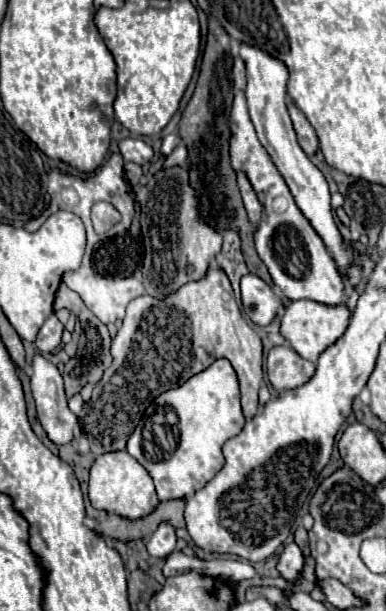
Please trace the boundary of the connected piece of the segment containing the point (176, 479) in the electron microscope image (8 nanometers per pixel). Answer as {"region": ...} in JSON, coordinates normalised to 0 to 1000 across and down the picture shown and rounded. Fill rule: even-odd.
{"region":[[[573,588],[557,591],[531,610],[495,617],[479,630],[407,650],[386,676],[376,676],[365,692],[339,709],[329,741],[350,748],[402,787],[412,820],[490,817],[510,807],[510,800],[526,800],[562,771],[573,771],[583,758],[573,732],[588,718],[609,715],[630,696],[635,682],[619,660],[614,614],[604,610],[593,591]],[[438,666],[459,676],[459,699],[433,689]]]}

